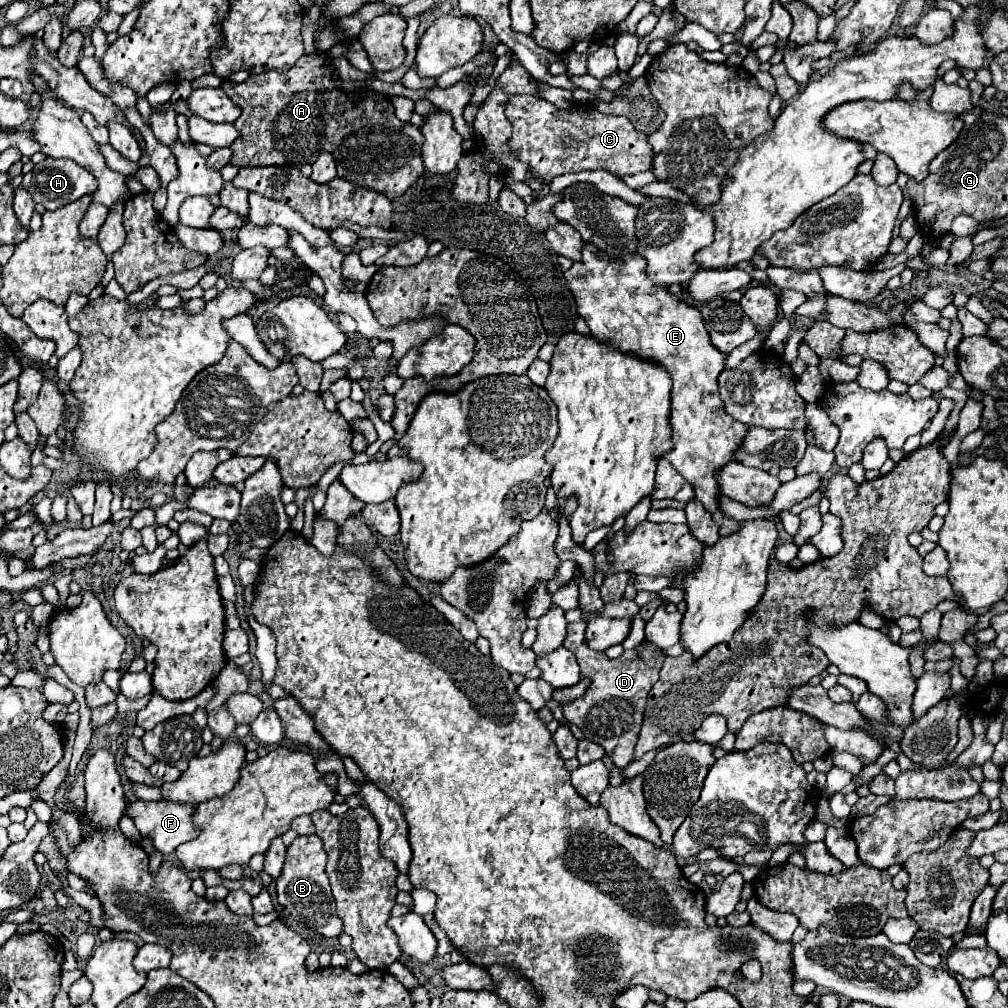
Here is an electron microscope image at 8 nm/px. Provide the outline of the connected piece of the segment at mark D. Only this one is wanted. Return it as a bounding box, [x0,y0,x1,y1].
[563,619,667,769]

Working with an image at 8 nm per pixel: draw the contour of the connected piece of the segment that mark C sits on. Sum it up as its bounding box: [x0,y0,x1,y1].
[505,95,655,183]

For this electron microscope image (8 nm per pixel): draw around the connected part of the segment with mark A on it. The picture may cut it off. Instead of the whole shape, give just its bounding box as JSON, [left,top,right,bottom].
[221,49,423,199]

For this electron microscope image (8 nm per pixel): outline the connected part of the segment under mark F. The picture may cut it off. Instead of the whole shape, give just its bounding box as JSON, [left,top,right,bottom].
[127,801,199,855]

